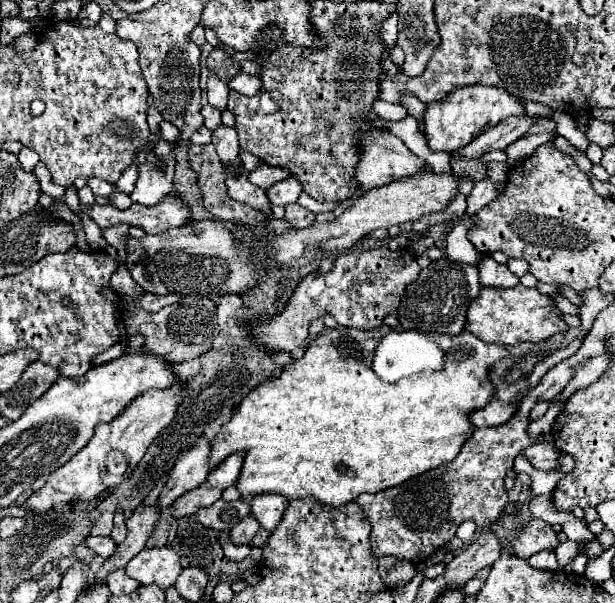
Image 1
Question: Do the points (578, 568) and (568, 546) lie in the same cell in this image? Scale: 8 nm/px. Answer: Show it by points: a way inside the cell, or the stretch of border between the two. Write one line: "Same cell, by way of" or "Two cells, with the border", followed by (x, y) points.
Two cells, with the border (564, 567), (570, 564), (579, 553)

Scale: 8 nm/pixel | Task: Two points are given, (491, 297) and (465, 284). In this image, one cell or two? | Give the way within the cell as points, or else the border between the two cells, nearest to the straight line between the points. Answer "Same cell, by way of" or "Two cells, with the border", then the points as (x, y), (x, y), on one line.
Two cells, with the border (465, 329), (466, 314), (468, 308), (470, 307), (471, 301), (474, 301), (478, 297), (478, 294), (480, 293), (480, 290), (483, 287)

